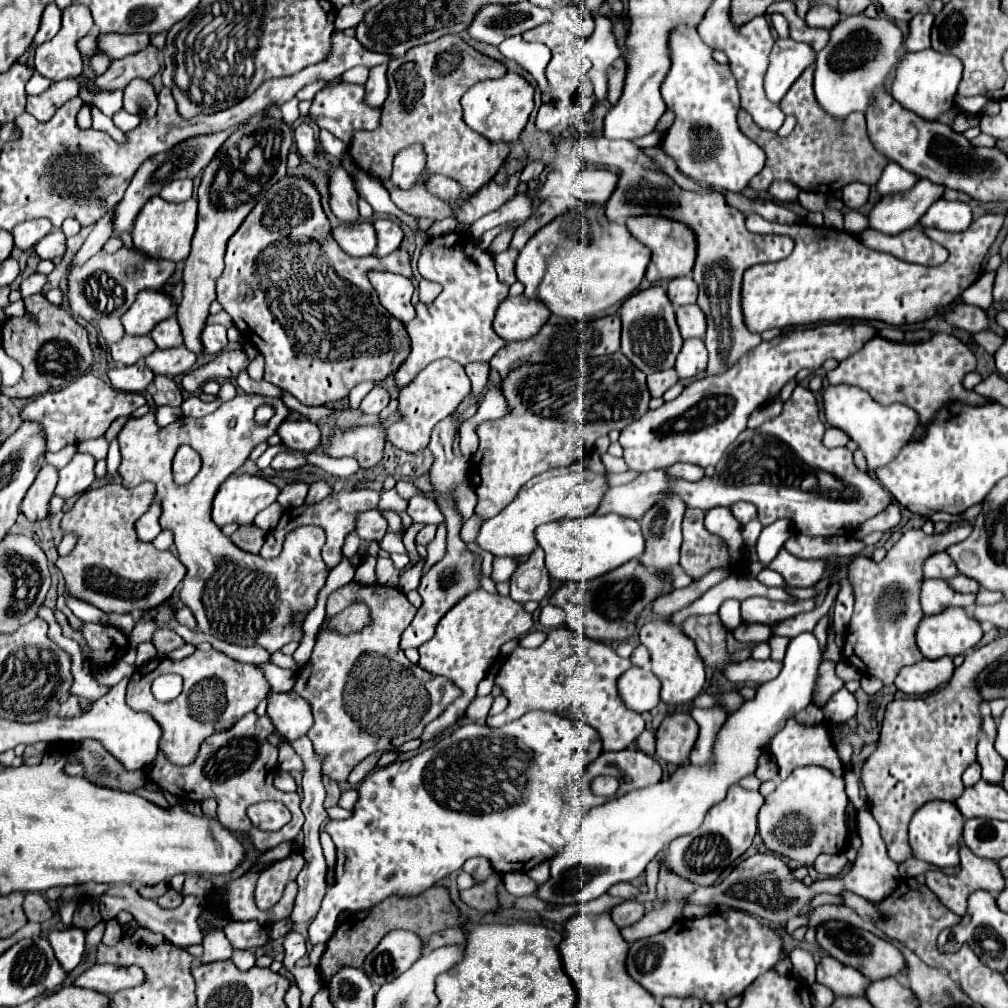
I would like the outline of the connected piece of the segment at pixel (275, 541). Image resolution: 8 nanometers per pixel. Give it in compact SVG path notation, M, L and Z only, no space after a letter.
M361 489L361 491L335 491L329 499L321 501L317 507L289 507L283 511L281 515L281 521L277 523L275 529L271 529L267 533L267 539L261 547L261 557L263 559L273 559L279 556L285 535L291 533L293 529L301 527L301 525L319 525L325 529L327 533L327 541L323 545L323 561L329 569L333 569L339 561L341 561L341 547L343 547L343 539L349 531L355 529L355 515L363 509L375 509L379 503L379 491L373 491L373 489Z

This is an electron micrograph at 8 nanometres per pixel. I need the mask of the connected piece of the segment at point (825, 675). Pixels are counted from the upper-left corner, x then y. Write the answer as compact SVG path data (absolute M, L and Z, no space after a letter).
M822 661L821 663L821 687L817 687L817 699L813 703L817 707L825 705L827 699L843 687L843 681L835 675L835 663L833 661Z

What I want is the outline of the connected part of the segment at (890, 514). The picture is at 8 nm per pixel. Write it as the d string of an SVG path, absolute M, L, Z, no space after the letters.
M891 503L887 505L881 513L877 513L875 517L871 517L869 521L865 521L857 533L855 533L855 539L861 539L863 535L871 533L871 531L887 531L887 529L893 529L897 527L901 521L901 513L899 513L899 505L897 503Z

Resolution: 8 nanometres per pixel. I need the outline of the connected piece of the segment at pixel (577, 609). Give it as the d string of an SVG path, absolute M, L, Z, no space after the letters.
M553 605L553 607L563 609L563 613L565 613L563 625L559 625L559 627L545 627L547 630L545 647L537 647L537 649L515 647L511 651L511 655L505 659L505 663L501 665L501 669L499 669L499 673L495 677L495 685L501 687L501 695L507 697L509 705L507 705L507 709L503 713L487 717L487 725L493 727L493 729L495 727L503 727L503 725L519 719L527 711L535 711L535 709L553 711L553 713L557 713L561 717L579 719L579 721L585 721L591 727L595 727L599 731L599 735L601 735L603 751L621 751L629 743L633 743L637 739L637 735L645 727L641 715L635 713L635 711L629 711L621 703L621 699L617 695L617 677L631 667L631 661L619 657L615 653L615 649L609 647L614 641L593 641L593 639L587 639L583 635L585 617L583 617L583 607L581 605Z

